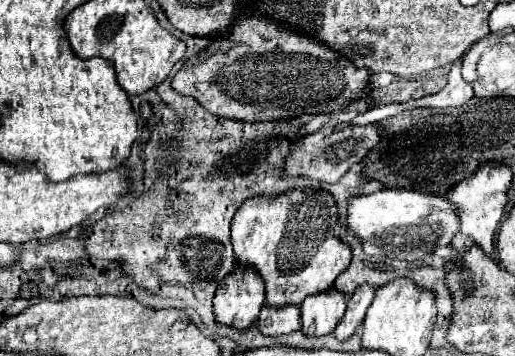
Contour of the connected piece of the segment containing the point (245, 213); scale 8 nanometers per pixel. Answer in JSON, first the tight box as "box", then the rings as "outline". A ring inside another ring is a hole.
{"box":[231,190,351,336],"outline":[[[291,190],[271,198],[249,198],[237,210],[231,224],[231,242],[237,266],[255,268],[265,282],[265,304],[259,316],[263,336],[285,336],[297,332],[299,306],[305,296],[329,292],[335,278],[347,270],[351,248],[335,236],[337,204],[325,190]],[[285,306],[287,310],[269,310]]]}

